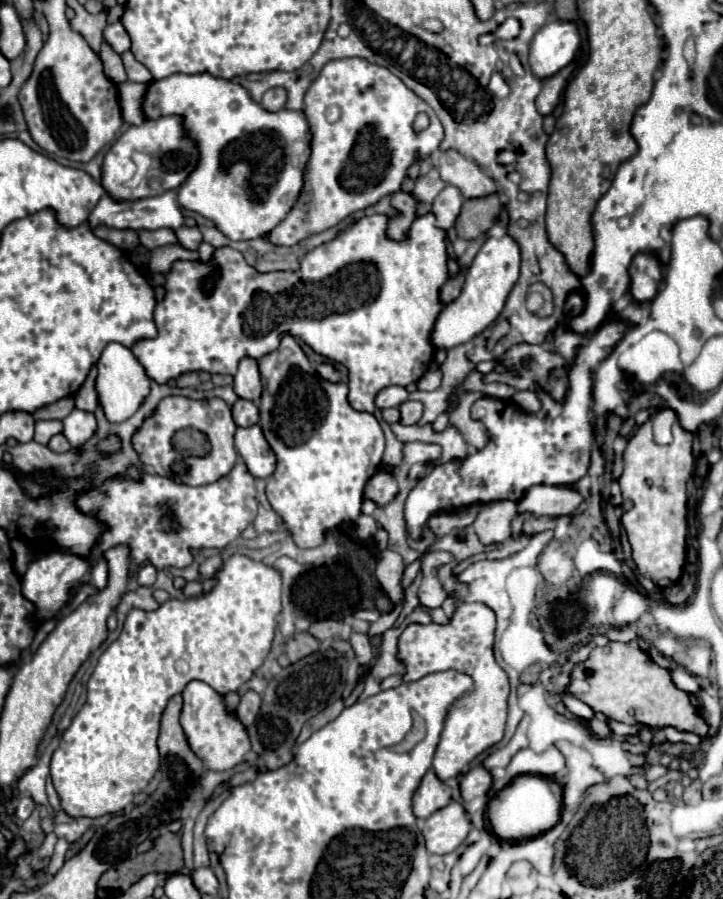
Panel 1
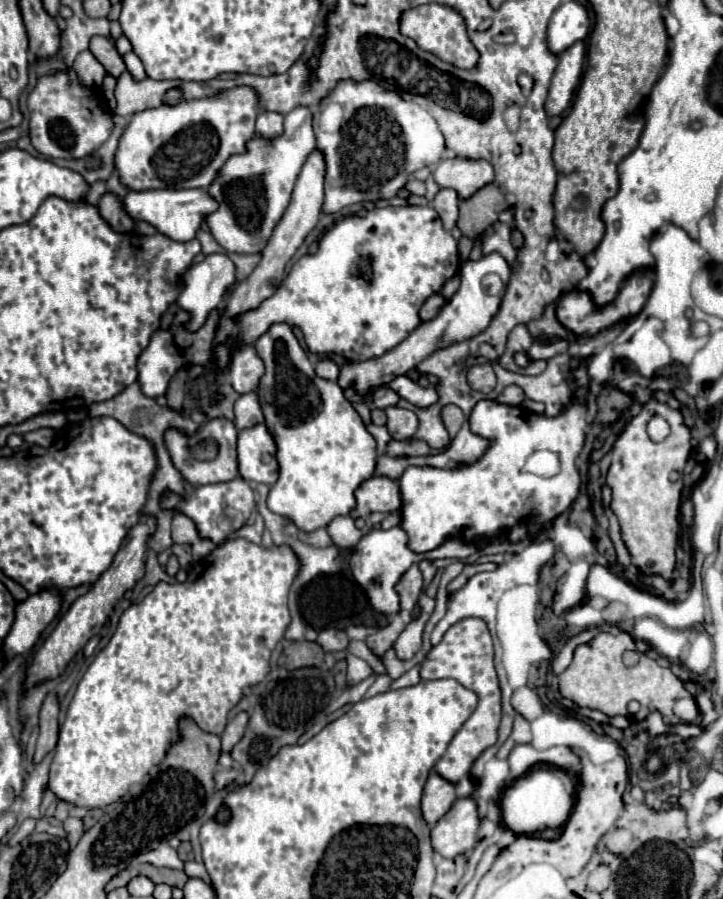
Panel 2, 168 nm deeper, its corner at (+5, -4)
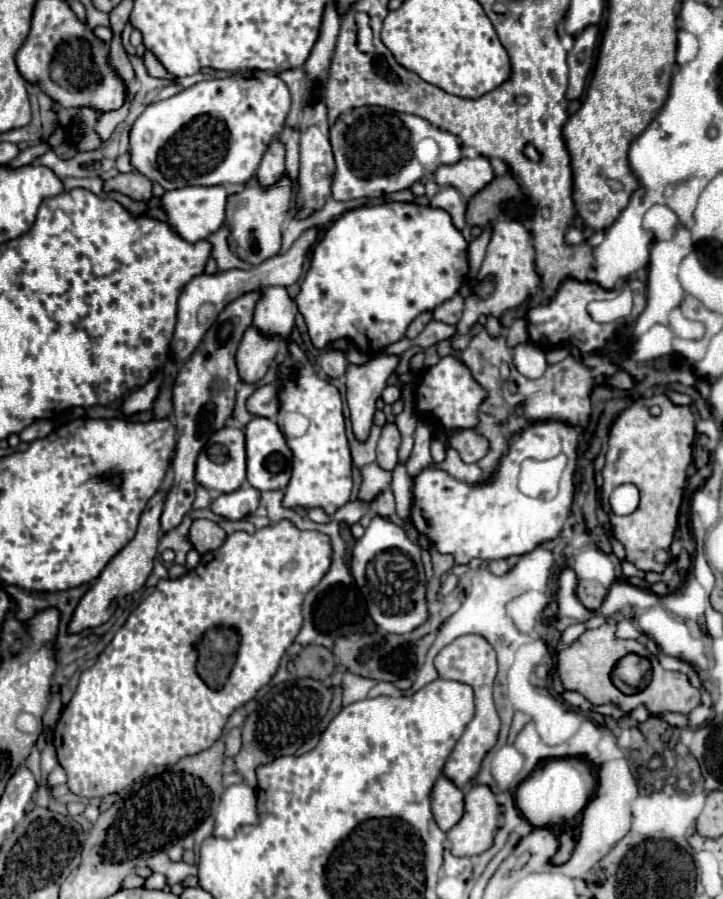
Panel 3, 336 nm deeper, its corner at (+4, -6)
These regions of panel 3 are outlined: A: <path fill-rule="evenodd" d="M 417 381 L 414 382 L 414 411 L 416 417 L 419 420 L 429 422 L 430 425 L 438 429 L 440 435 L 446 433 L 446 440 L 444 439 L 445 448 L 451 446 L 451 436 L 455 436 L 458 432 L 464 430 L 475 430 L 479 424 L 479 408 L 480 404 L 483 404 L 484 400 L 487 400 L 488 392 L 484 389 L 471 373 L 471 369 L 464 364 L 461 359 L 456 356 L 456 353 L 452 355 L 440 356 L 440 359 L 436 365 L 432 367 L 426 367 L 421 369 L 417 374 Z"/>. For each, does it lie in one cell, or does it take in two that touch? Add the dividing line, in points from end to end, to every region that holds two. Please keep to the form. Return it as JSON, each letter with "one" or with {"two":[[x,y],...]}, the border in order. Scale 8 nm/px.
{"A":"one"}

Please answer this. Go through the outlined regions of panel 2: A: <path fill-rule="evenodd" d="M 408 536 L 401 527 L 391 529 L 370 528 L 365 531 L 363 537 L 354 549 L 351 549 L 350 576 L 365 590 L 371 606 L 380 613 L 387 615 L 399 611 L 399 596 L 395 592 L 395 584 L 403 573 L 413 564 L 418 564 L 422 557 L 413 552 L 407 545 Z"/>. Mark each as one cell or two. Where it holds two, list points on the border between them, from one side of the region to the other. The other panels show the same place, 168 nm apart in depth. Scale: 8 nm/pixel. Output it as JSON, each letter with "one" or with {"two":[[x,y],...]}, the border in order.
{"A":"one"}

